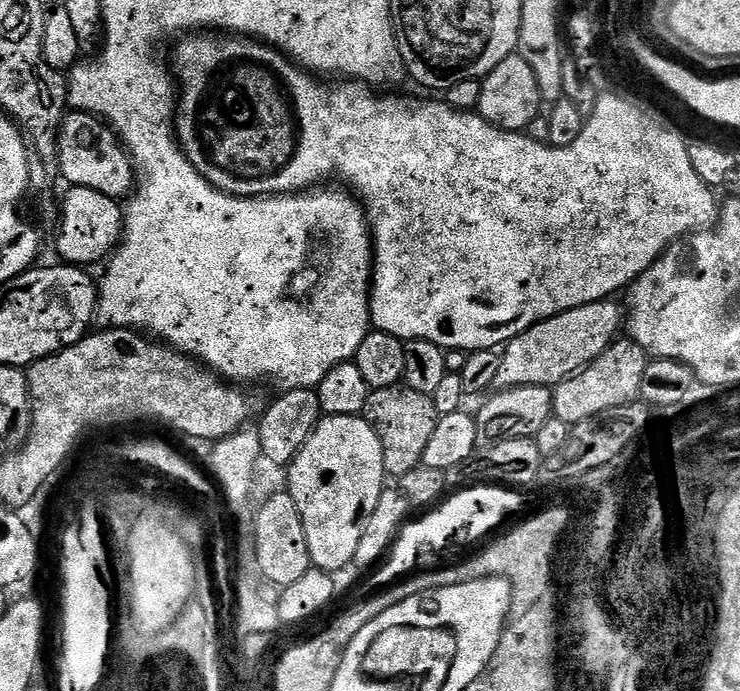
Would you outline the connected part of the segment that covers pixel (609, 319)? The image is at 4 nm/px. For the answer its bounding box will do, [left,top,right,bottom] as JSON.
[492,298,622,390]

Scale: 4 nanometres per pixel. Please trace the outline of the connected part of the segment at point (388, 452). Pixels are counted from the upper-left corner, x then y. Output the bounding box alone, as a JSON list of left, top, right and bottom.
[363,386,441,478]

